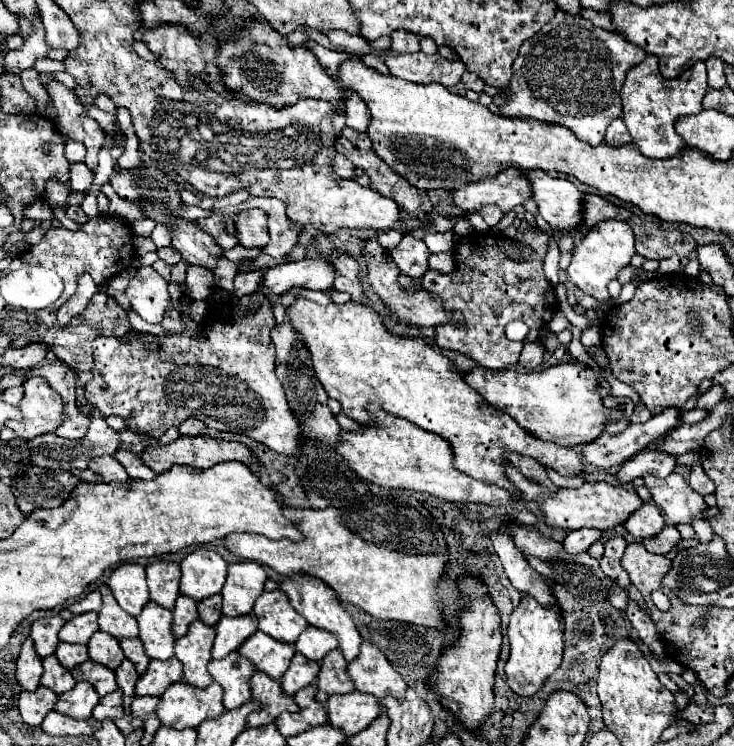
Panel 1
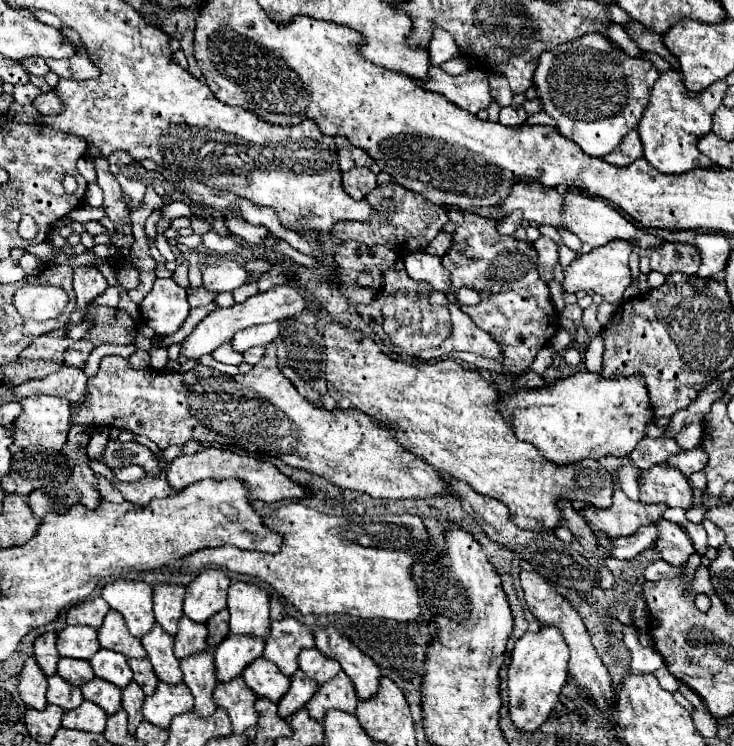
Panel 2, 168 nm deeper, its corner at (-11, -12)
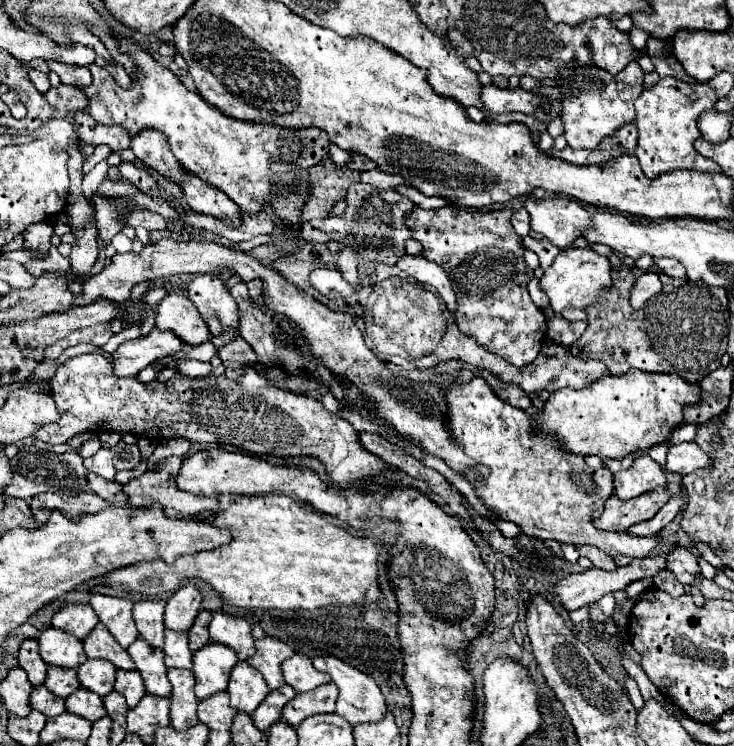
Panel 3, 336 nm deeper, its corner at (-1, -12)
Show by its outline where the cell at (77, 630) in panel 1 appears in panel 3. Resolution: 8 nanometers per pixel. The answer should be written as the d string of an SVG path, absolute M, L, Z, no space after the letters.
M50 626L40 634L38 644L40 644L40 656L46 664L62 668L78 668L82 662L86 662L82 640L78 640L74 634L66 630Z

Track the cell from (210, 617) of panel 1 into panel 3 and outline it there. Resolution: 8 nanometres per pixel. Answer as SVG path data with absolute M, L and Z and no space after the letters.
M202 610L202 612L196 616L192 628L188 630L188 636L190 636L190 650L192 650L192 652L200 650L202 646L206 646L206 644L210 642L208 624L210 624L210 612L208 612L208 610Z

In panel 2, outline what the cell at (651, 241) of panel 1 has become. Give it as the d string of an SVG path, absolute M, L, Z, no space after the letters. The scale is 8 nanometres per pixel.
M664 244L652 250L650 256L652 270L668 276L672 272L686 272L696 274L700 266L700 256L694 246L690 244Z

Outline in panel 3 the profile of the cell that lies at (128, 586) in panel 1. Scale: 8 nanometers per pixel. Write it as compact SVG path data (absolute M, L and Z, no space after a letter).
M92 594L90 606L98 614L100 622L118 640L118 644L122 644L122 648L128 648L138 638L138 630L134 626L134 618L132 618L134 602L130 598Z

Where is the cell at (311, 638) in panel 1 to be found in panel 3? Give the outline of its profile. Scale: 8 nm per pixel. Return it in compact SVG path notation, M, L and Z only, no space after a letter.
M294 654L292 658L282 662L282 672L286 682L296 690L296 692L308 692L312 688L318 688L330 680L326 672L320 672L312 666L312 660L302 654Z

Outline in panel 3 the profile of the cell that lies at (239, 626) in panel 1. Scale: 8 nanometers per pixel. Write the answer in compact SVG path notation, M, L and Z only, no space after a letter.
M210 642L206 648L194 652L194 676L196 676L196 696L202 700L212 696L212 692L222 692L228 686L232 668L238 664L238 654L226 644Z

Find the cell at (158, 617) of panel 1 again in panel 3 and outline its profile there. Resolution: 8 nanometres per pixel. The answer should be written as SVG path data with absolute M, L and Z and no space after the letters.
M138 638L130 644L128 654L136 662L136 670L142 674L146 692L156 696L170 696L170 682L166 676L166 664L162 660L162 650L152 648L146 640Z

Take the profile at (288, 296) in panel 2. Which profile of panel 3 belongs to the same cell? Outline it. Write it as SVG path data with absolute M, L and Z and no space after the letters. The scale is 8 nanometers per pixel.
M156 328L134 342L124 342L118 346L118 350L112 354L116 358L114 362L114 374L116 376L136 376L142 368L150 366L152 362L174 356L186 346L184 340L180 340L174 332L158 332Z

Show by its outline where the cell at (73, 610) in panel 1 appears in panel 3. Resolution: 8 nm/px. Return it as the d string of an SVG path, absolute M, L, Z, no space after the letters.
M66 604L56 610L52 618L54 628L62 628L80 640L98 624L98 616L94 614L90 604Z

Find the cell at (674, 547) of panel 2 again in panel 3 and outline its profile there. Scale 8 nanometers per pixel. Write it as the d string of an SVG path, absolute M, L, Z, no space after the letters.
M680 544L672 546L670 552L666 554L666 568L668 568L668 570L678 578L678 582L682 582L684 586L686 586L686 584L692 584L694 578L700 574L696 556L694 556L688 548L684 548L684 546L680 546Z

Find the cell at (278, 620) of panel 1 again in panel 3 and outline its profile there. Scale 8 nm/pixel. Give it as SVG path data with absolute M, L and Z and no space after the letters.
M262 636L256 640L256 654L248 658L248 664L262 672L266 684L276 690L284 684L284 676L280 670L282 660L290 658L294 654L294 648L286 644L284 640L278 640L274 636Z

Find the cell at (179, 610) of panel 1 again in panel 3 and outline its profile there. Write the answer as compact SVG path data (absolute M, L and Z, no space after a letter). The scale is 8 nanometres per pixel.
M166 630L164 634L164 662L168 668L192 668L192 650L188 648L188 634Z

